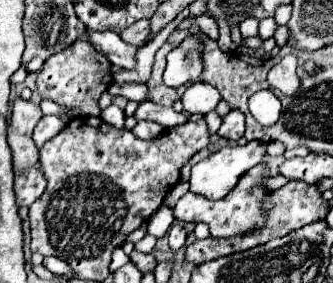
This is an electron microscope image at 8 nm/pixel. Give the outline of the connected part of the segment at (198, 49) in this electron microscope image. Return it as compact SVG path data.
M188 35L180 43L180 47L168 53L168 63L164 71L164 83L170 87L180 87L188 81L198 81L204 71L204 41L196 39L196 35Z

